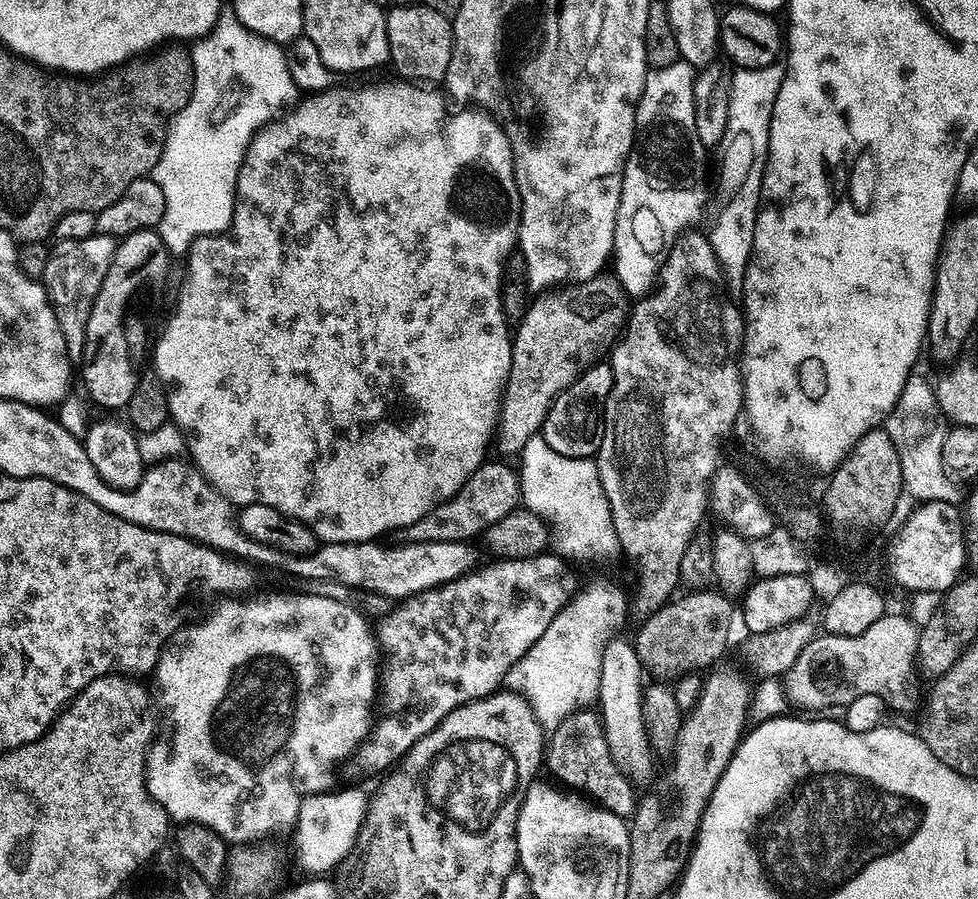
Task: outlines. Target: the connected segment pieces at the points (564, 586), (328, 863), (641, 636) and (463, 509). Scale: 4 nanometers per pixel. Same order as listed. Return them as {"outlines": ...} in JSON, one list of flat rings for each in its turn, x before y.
{"outlines":[[[541,554,521,560,497,559,492,563,496,564,488,564,485,568,473,567,471,572,466,572,463,576,454,578,438,588,427,588,426,591,417,592,414,596,405,596,403,600,395,606,389,607,379,617,380,625,375,625,374,635,379,655,382,657,382,667,378,672,378,710,380,706,380,717,377,718,376,722,374,720,370,731,361,739,354,752,354,761,356,760,357,766,362,771,387,773,422,737,430,734,430,730,434,730,434,726,438,726,438,722,442,722,442,718,446,718,446,714,450,714,456,708,461,708,463,704,470,703,471,700,480,700,497,691,507,681,508,671,528,653,530,646,534,646,534,642,538,642,538,638,542,638,542,634,546,634,546,626,550,626,550,622,554,622,556,613,568,603,573,595,572,572,568,569,571,567,555,554]],[[344,788,341,792,329,790,315,792,313,796,305,796,300,802,300,809,294,821,296,827,296,856,300,859,308,874,328,874,331,868,343,865,347,858,353,855,352,847,356,844,356,835,364,828,364,815,368,811,369,797,364,796,360,788]],[[696,590,687,593,686,597,675,597,664,604,641,624,636,640,632,645,639,656,641,667,647,675,662,684,670,684,682,677,694,674,696,670,708,667,724,652,730,638,731,599,716,590]],[[481,464,470,478,458,489,449,500,436,504,418,522,403,529,402,540,405,544,414,542,472,542,483,537,484,531,498,518,506,518,506,514,516,511,521,503,520,478,515,467,508,464]]]}

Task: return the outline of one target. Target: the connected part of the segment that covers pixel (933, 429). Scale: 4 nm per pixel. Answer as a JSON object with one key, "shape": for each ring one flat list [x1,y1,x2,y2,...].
{"shape":[[909,381,909,387,900,393,898,402,894,404,884,420,886,430,900,460,901,478,905,493,919,503,930,501,946,501,951,503,954,482,945,474,938,461,938,447,944,441,944,432,938,422,940,419,939,405,933,391,927,390,924,382]]}

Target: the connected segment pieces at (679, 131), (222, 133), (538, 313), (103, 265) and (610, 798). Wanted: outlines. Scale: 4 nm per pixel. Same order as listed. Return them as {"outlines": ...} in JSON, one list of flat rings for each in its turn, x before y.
{"outlines":[[[679,59,673,62,670,66,666,66,662,70,657,71,655,76,647,81,646,95,642,96,640,101,636,104,636,136,632,139,632,149,628,155,628,161,624,164,622,194,620,195,620,201,618,202,618,214,616,215,616,225,614,226,614,242,612,243,612,256,614,257,614,264,616,260,616,276,620,279,621,286,624,287,630,295,632,295,632,298,643,298,649,295,649,293,653,291,658,277,661,275,662,252,660,256,660,247,664,244,664,232,672,232,676,228,676,220,672,216,684,216,691,210,691,208,700,208,704,204,703,198,700,197,698,193,692,192,695,190,696,184,700,184,704,180,704,164,700,161,700,159,706,155,705,146,703,142,700,141,698,134,694,130,694,122,689,118,690,113,694,110,694,92,692,90,694,69,692,65]],[[233,14,220,15,216,25,206,35,199,37,191,45,190,51,194,70,192,97,182,111,171,117,160,161,150,174,151,179,162,186,162,198,166,198,166,214,158,231,162,242,172,254,187,253,197,236,227,232,232,227,232,209,236,206,236,179,248,143,265,124,272,123,277,113,289,103,287,100,298,92,287,69,285,49,279,43,248,29]],[[572,282,567,286,557,286,544,290,540,296,531,301,526,314,515,325,512,337,512,365,508,382,504,386,504,395,500,401,500,419,498,421,498,444,506,455,515,457,526,442,543,429,544,419,550,406,556,401,556,396,562,394,581,372,591,368,593,364,603,361,609,355,610,349,616,344,622,329,626,324,626,304,620,300,612,300,593,312,584,309,584,288,580,282]],[[93,234,81,240,56,240,51,245,42,283,58,318,62,338,66,338,68,354,73,358,84,355,86,322,90,322,90,310,98,298,98,290,102,290,102,282,106,278,106,270,110,270,117,243,117,237]],[[581,710,567,716,558,727,551,729,546,744,546,768,557,776,555,779,561,785,591,798,615,816,628,818,636,811,637,789,620,773,620,768,614,762,606,746,604,725,595,711]]]}

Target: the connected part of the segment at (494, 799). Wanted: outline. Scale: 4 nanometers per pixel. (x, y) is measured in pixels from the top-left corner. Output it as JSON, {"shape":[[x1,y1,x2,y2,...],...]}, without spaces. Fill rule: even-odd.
{"shape":[[452,736,422,766,418,776,422,800,464,834,486,836,506,804,520,792,520,770,506,744,490,738]]}

